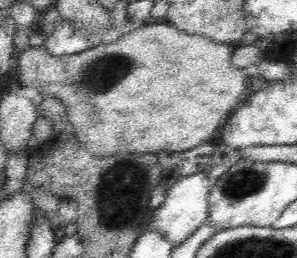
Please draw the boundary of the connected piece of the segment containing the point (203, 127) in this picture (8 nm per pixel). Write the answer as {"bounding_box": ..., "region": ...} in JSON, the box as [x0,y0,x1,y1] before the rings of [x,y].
{"bounding_box":[16,23,256,157],"region":[[[145,23],[132,28],[127,34],[120,34],[118,37],[105,40],[100,44],[95,44],[91,48],[82,50],[77,54],[53,56],[47,52],[44,46],[34,47],[29,45],[18,54],[16,74],[19,76],[19,82],[21,82],[25,93],[30,93],[38,99],[55,96],[63,102],[66,106],[68,120],[75,127],[77,140],[79,140],[92,155],[106,157],[121,153],[133,154],[133,152],[141,152],[141,155],[143,155],[149,154],[149,152],[159,152],[159,150],[185,152],[185,150],[191,150],[193,146],[199,146],[201,142],[211,140],[211,138],[217,134],[217,130],[227,122],[227,118],[231,116],[231,112],[235,112],[237,107],[247,100],[247,96],[249,96],[251,90],[256,85],[241,69],[231,64],[231,54],[233,54],[234,49],[235,45],[219,43],[207,37],[187,34],[175,28],[170,23]]]}

